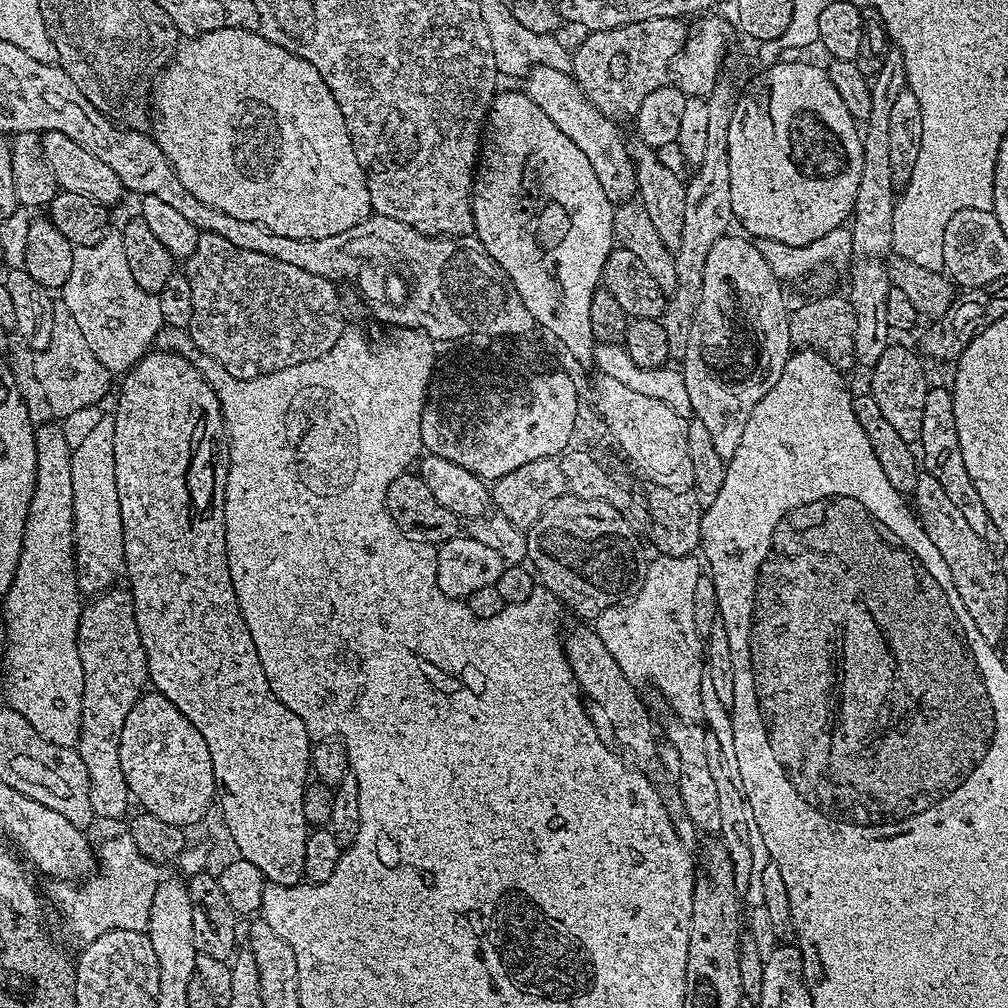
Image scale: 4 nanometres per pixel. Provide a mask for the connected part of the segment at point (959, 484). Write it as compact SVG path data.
M929 387L926 402L922 406L922 434L918 441L918 456L922 461L923 471L928 472L946 490L950 502L966 518L966 523L974 530L974 534L987 537L990 532L986 506L982 506L982 498L978 498L978 490L974 490L974 482L970 482L970 473L966 471L966 462L962 462L962 445L958 442L958 426L954 423L954 404L947 387Z

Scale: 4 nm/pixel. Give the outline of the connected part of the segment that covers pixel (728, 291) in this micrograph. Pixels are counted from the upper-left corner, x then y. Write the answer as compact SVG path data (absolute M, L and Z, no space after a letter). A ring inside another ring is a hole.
M726 234L714 242L710 254L706 254L706 266L702 270L702 292L682 357L682 371L686 390L690 393L692 416L700 420L702 426L706 426L714 450L725 462L734 454L734 450L738 450L742 430L754 406L758 406L758 402L762 402L762 398L774 390L774 382L782 378L782 370L794 351L788 321L790 308L784 305L781 281L777 280L770 266L766 266L766 258L762 258L751 239L743 235L732 235Z

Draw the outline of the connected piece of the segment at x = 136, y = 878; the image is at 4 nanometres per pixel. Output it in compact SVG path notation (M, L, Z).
M127 834L106 841L98 848L98 874L85 879L77 892L64 896L64 916L68 919L69 930L80 942L98 938L110 930L147 932L150 906L162 879L160 872L161 865L144 858Z

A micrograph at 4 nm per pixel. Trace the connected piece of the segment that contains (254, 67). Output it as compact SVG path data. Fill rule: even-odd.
M223 28L222 30L203 32L200 36L185 39L177 47L172 63L160 73L155 81L150 93L150 112L154 117L154 128L156 124L155 142L162 150L162 154L166 154L168 160L174 161L176 173L182 186L186 186L186 190L190 190L190 194L194 194L200 201L206 202L206 206L214 206L214 210L225 210L226 206L236 206L232 204L244 204L245 209L243 208L239 215L245 222L258 222L262 226L274 230L274 234L283 234L285 238L330 238L330 234L342 234L342 230L350 230L350 226L358 226L358 222L373 215L368 179L358 162L358 154L354 154L354 146L350 134L346 130L344 115L342 110L338 110L338 102L334 102L334 94L330 94L330 86L326 86L322 74L314 66L310 66L310 62L290 54L290 50L270 42L258 31L250 28ZM299 120L300 216L275 216L276 207L280 204L280 180L264 171L280 160L280 156L274 148L279 146L280 139L284 136L284 124L296 124Z

